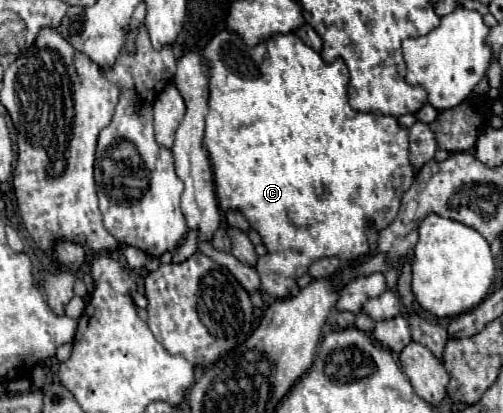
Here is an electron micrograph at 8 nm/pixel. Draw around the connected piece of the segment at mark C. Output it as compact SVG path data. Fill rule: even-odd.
M224 30L220 34L216 34L206 46L204 46L204 58L208 58L208 66L212 66L212 70L208 70L208 80L210 80L210 96L208 96L208 114L206 114L206 130L204 130L204 146L208 150L210 156L210 164L214 170L214 186L216 186L216 198L218 198L218 206L222 212L226 210L240 210L246 220L250 222L250 226L256 228L256 232L262 236L268 254L260 258L260 262L256 264L258 274L262 276L262 290L274 298L286 298L290 296L290 290L296 286L296 278L306 274L308 266L322 258L322 256L338 256L338 258L346 258L346 260L356 260L364 254L368 254L368 238L366 238L366 224L370 220L374 220L376 228L382 230L386 228L398 214L400 208L400 198L404 192L404 180L406 184L412 182L416 170L410 166L408 160L408 130L402 128L398 124L396 118L392 116L374 116L374 114L366 114L366 112L358 112L354 108L350 108L348 104L348 68L342 60L336 60L332 64L324 62L322 56L318 52L314 52L310 46L306 46L294 32L290 34L274 34L268 40L256 44L256 46L246 46L244 40L232 32L232 30Z

